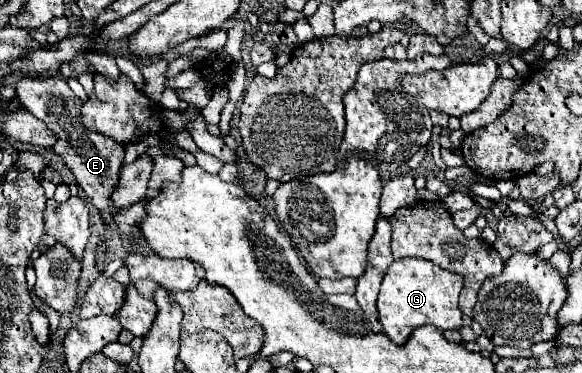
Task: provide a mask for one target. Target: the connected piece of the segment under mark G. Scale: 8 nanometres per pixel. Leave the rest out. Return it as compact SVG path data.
M423 258L395 260L383 278L379 300L377 300L383 332L395 344L401 346L409 340L415 328L425 324L433 324L441 330L459 330L461 310L457 306L457 300L459 300L461 288L463 288L463 276L443 270L433 262L427 262Z

